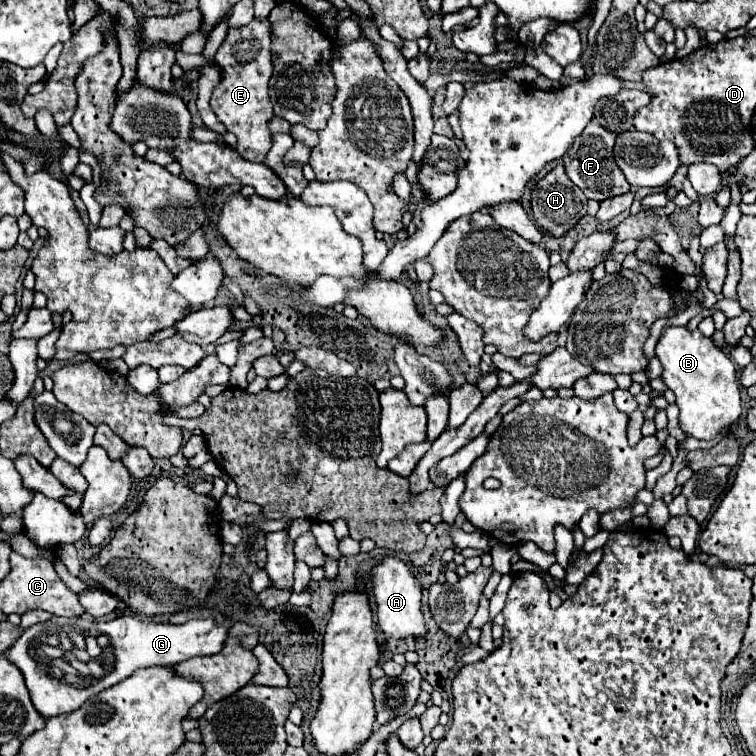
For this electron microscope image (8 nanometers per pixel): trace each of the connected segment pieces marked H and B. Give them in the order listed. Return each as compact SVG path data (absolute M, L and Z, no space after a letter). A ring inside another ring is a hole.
M558 164L554 166L546 176L538 178L532 186L532 214L534 214L534 222L542 232L548 232L554 238L564 236L568 230L572 230L578 220L582 216L588 214L588 198L584 196L584 192L580 188L574 186L574 182L566 176L564 166Z
M666 328L658 340L656 356L664 366L662 380L676 396L676 404L680 408L680 428L686 434L712 440L738 422L742 402L736 382L736 366L710 338L702 336L698 330L688 332L686 328Z

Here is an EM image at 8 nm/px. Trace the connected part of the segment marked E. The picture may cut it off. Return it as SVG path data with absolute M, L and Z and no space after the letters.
M252 20L244 28L230 28L214 60L220 64L224 78L212 93L210 106L226 130L236 134L236 152L244 160L262 162L272 146L268 120L274 116L272 104L268 100L268 78L272 76L270 22Z

